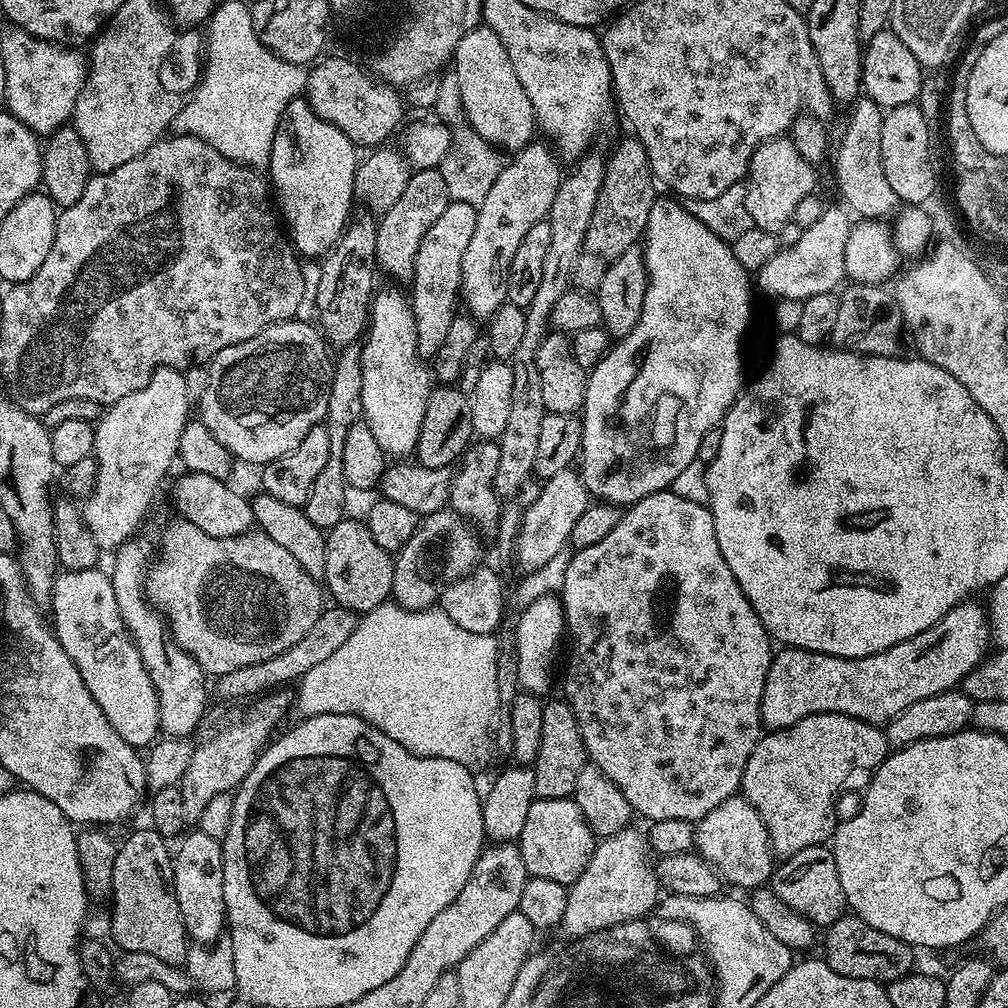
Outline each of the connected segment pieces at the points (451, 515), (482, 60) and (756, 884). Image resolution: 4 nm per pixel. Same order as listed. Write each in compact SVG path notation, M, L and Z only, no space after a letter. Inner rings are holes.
M445 510L423 517L410 542L395 553L391 599L411 612L431 609L448 585L470 575L481 563L480 540L476 535L477 529L454 511Z
M486 26L471 28L458 42L454 57L454 70L458 74L459 89L462 94L463 115L467 124L479 134L486 143L497 150L515 154L533 143L538 132L538 121L534 114L534 106L530 106L530 98L526 98L526 90L522 90L522 82L518 82L518 74L514 74L514 65L510 63L510 54L506 54L506 46L502 46L502 38L494 34Z
M737 794L726 798L710 814L695 821L696 843L695 851L708 864L716 867L721 881L733 884L736 888L751 890L765 887L771 881L774 871L774 853L768 837L768 828L762 822L758 810L750 806L743 795Z

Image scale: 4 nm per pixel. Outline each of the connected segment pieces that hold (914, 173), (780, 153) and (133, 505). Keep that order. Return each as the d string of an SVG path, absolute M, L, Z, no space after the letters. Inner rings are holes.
M919 103L894 106L885 111L882 122L882 170L886 170L886 182L890 182L890 190L894 190L897 201L908 206L927 205L927 200L936 192L936 168L931 164L932 132L920 107Z
M787 135L776 136L762 142L750 158L746 177L746 210L755 227L767 232L779 233L789 223L788 220L800 208L800 203L816 188L817 169L794 146Z
M158 368L142 386L142 390L134 390L134 394L126 394L118 402L114 402L95 421L96 437L94 438L94 455L96 457L96 486L82 504L82 524L94 542L102 550L115 550L126 540L133 539L140 528L140 523L148 516L152 503L156 500L156 491L164 480L164 475L175 465L180 451L182 430L190 419L188 413L188 377L178 368Z

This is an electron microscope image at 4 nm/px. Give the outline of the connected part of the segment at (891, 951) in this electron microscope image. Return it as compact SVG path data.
M855 914L842 915L834 923L827 925L825 932L828 933L825 936L823 933L822 936L822 944L824 940L822 959L830 966L830 970L834 970L838 974L846 974L846 978L877 980L879 984L887 986L890 982L894 982L913 971L915 964L912 963L915 962L917 953L912 945L902 942L890 934L882 934L882 930L874 930L874 926L870 926L870 922L862 922L860 916Z

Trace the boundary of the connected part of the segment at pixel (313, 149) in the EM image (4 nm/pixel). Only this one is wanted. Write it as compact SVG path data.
M293 98L282 110L266 172L290 243L301 257L320 258L331 252L347 228L356 196L356 152L357 145L338 126L318 118L307 99Z

